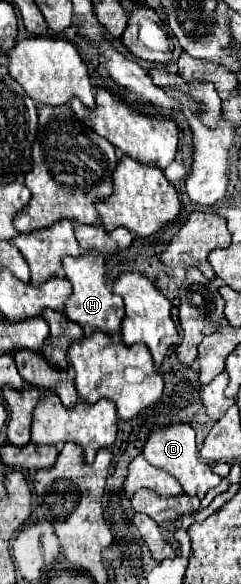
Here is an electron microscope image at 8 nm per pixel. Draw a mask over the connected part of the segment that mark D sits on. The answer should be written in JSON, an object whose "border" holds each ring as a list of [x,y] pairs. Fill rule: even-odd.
{"border":[[[172,424],[172,426],[164,426],[164,428],[152,428],[152,432],[150,432],[150,436],[148,436],[146,444],[144,444],[142,456],[150,464],[170,472],[182,484],[184,492],[190,494],[190,496],[204,498],[206,492],[212,486],[218,486],[220,480],[222,480],[220,476],[212,474],[208,464],[200,462],[198,448],[196,448],[196,442],[194,442],[194,428],[190,424]]]}

